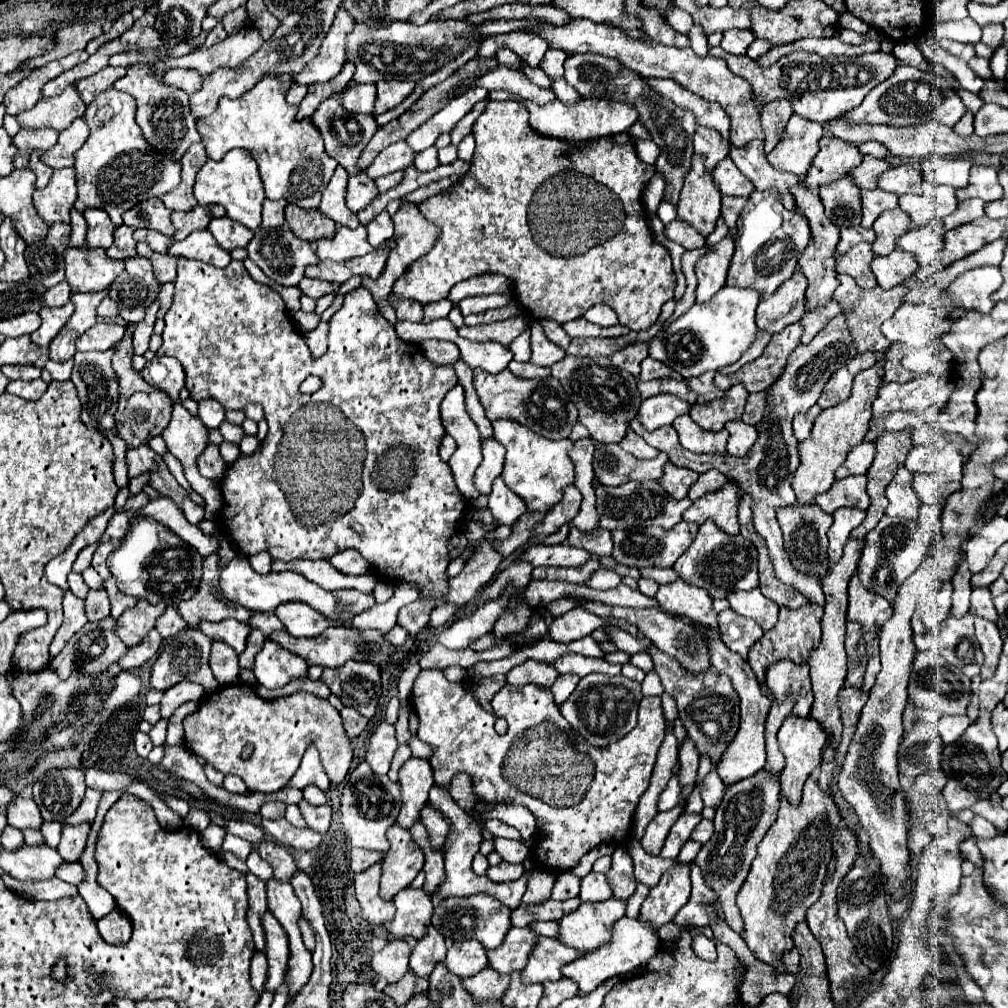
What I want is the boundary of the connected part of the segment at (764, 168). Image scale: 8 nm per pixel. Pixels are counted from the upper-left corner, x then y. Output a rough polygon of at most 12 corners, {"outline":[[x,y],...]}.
{"outline":[[761,139],[729,157],[757,191],[775,187],[781,203],[793,209],[789,187],[805,185],[803,177],[773,169]]}

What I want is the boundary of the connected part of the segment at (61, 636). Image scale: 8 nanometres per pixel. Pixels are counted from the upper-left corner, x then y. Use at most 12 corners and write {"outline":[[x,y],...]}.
{"outline":[[65,591],[65,619],[51,643],[57,655],[87,623],[83,601]]}

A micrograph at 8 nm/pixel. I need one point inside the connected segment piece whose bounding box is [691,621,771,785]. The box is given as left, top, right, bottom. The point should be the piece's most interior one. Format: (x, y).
(745, 755)

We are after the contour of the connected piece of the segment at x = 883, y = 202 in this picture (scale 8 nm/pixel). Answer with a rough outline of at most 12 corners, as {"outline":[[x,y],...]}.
{"outline":[[881,189],[863,191],[861,225],[869,229],[873,221],[897,207],[897,195]]}

